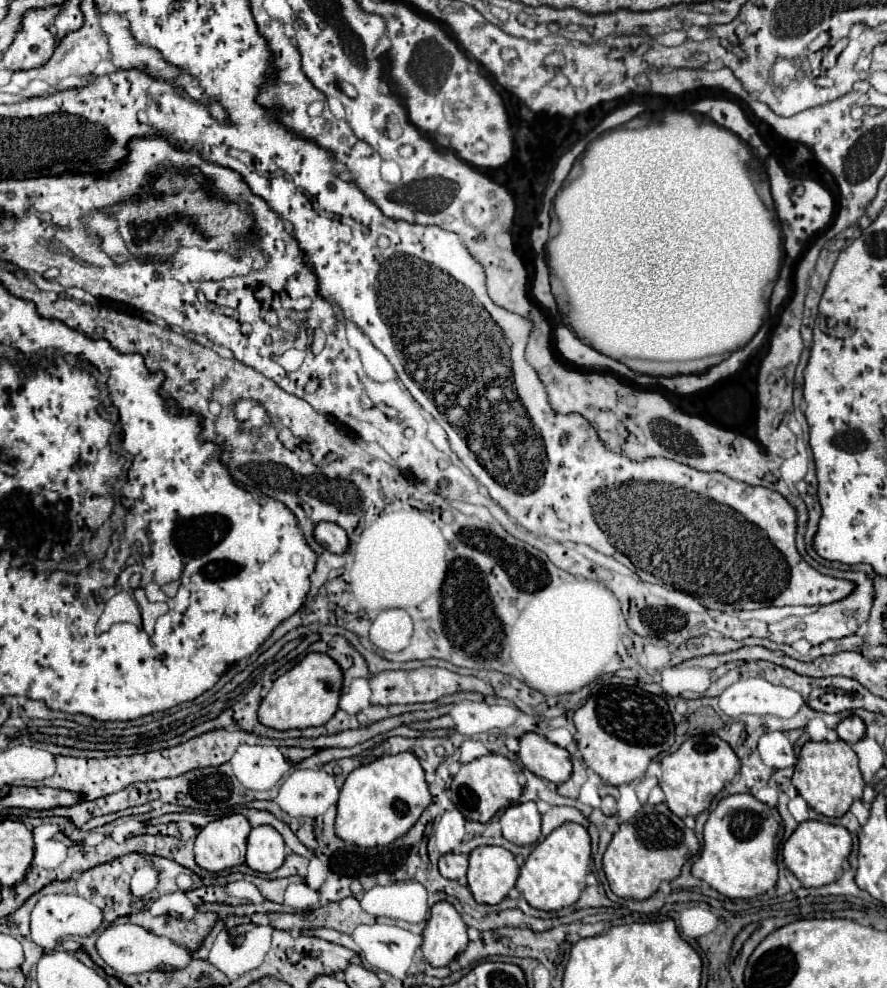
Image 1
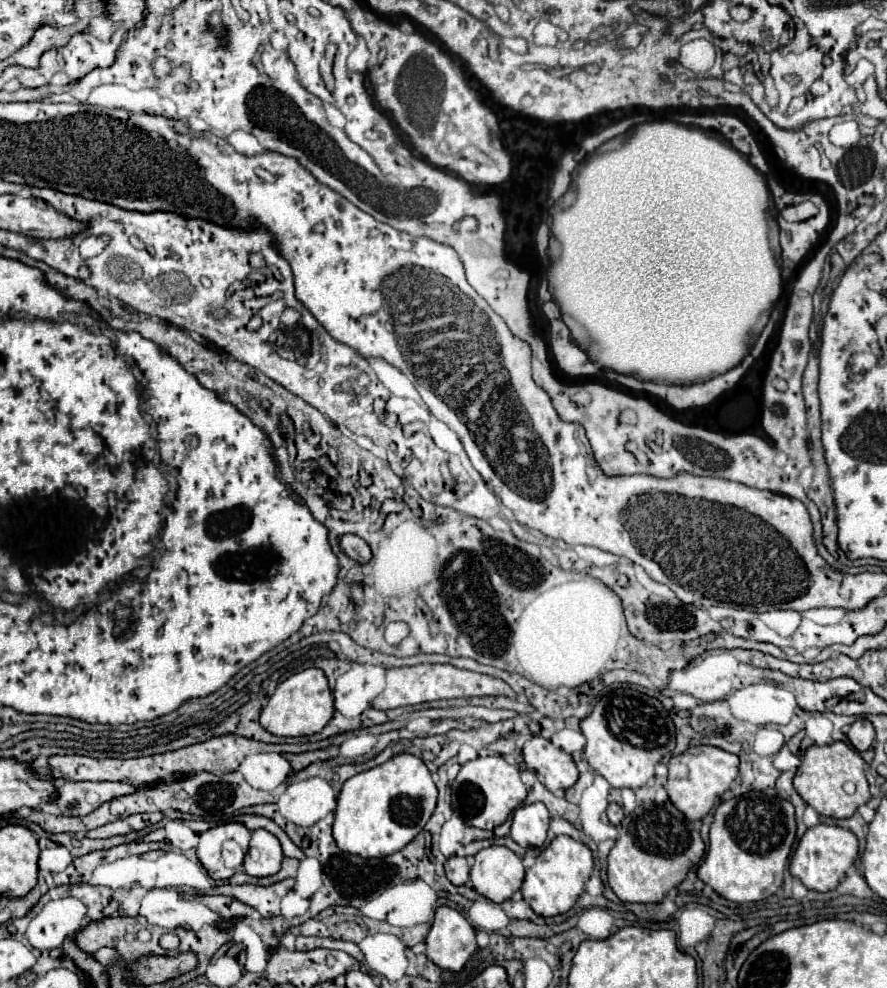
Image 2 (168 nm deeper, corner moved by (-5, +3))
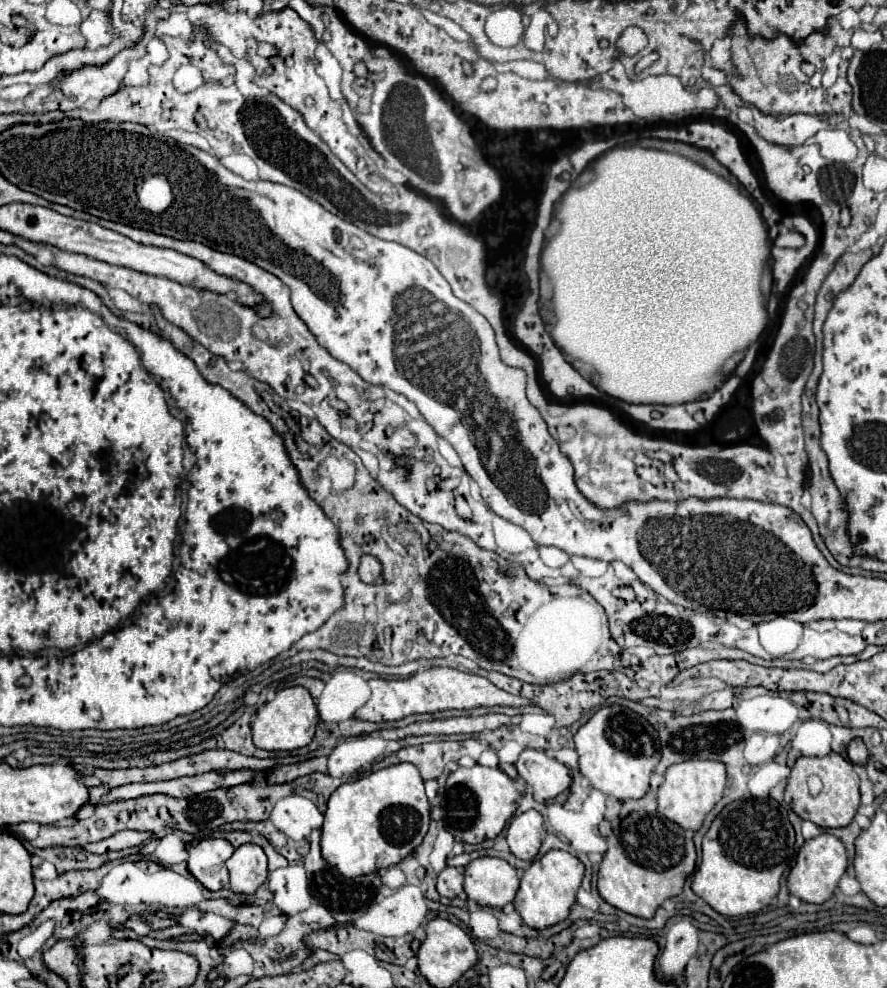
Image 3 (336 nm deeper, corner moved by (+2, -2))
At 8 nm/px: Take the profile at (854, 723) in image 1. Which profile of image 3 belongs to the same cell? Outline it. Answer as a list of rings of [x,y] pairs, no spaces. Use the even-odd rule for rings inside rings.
[[[853,738],[847,746],[847,756],[853,764],[865,764],[867,762],[867,756],[869,756],[869,750],[867,746],[863,744],[861,738]]]

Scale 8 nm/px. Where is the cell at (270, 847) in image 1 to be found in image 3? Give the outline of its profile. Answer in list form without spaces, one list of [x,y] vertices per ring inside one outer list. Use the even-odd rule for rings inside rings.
[[[257,844],[239,846],[227,860],[231,872],[231,890],[253,894],[267,880],[267,856]]]

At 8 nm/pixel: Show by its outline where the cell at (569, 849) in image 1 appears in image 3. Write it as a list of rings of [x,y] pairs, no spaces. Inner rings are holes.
[[[549,850],[525,870],[521,878],[521,888],[517,890],[517,896],[513,900],[515,910],[521,914],[527,926],[537,930],[565,920],[571,904],[575,902],[583,874],[585,874],[585,866],[577,856],[563,850]]]

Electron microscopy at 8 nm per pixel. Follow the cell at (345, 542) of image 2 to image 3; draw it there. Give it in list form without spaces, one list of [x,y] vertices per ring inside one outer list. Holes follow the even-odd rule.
[[[363,554],[359,562],[359,578],[367,584],[371,584],[381,574],[381,562],[375,556]]]

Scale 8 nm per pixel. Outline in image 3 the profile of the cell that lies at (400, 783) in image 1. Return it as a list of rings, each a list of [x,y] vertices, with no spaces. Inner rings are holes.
[[[393,764],[355,782],[341,784],[327,802],[321,854],[343,876],[355,878],[401,862],[423,840],[429,828],[429,800],[419,770],[409,764]]]

